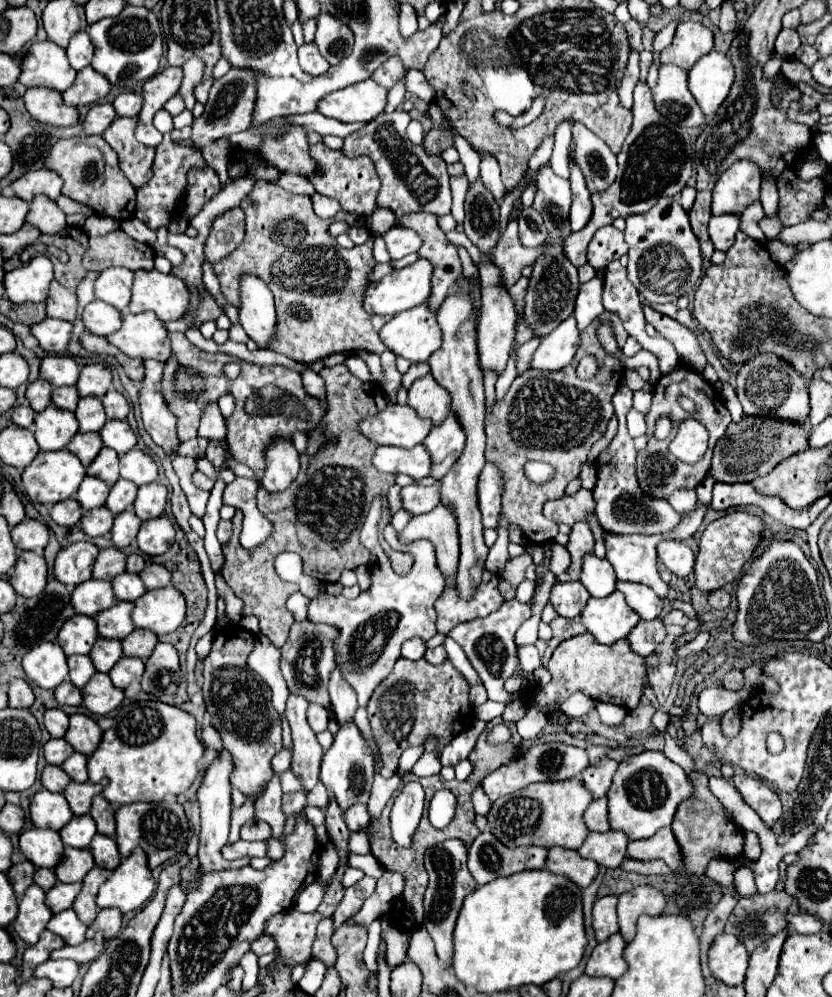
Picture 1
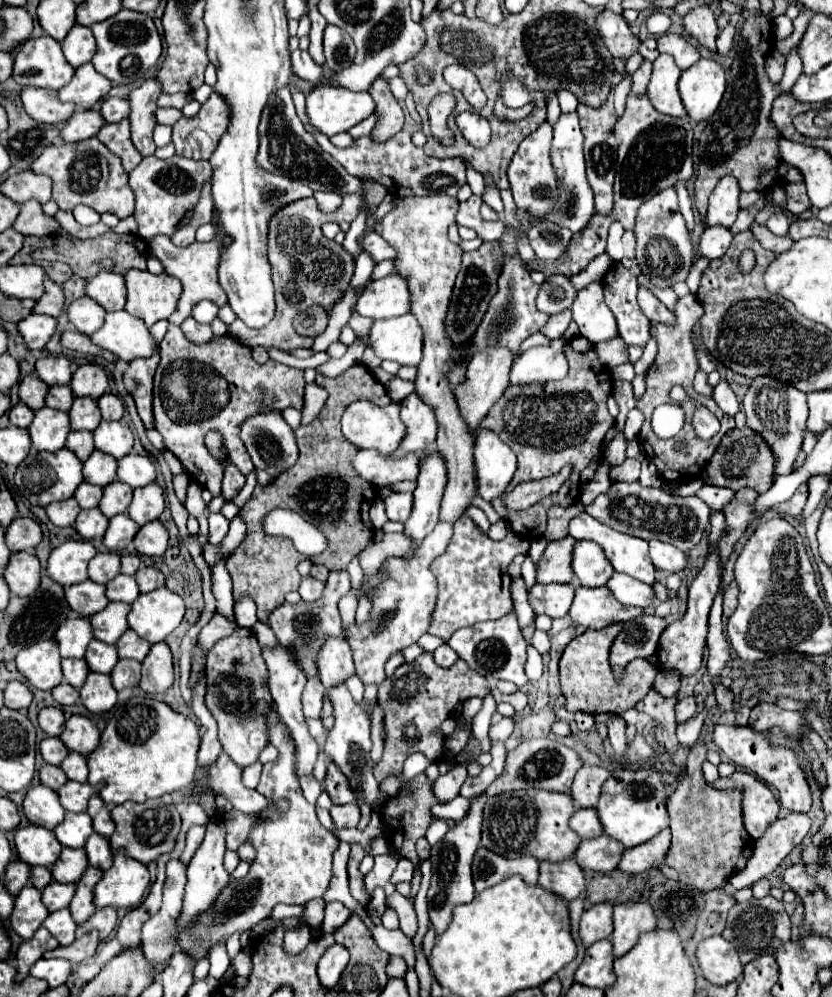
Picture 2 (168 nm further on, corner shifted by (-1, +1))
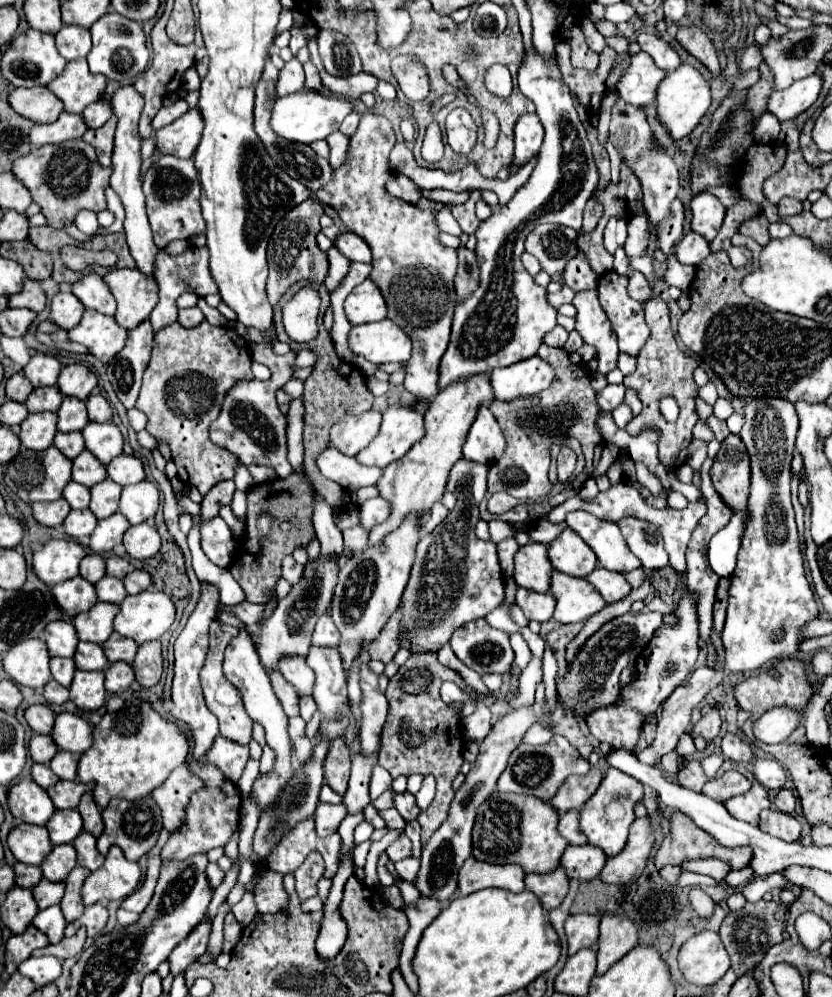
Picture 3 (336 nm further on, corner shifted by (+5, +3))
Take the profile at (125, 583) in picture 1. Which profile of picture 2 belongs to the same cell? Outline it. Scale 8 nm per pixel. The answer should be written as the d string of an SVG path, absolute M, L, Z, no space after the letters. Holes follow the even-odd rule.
M116 575L110 583L106 583L106 597L110 601L124 601L124 603L134 603L134 599L140 595L138 583L130 575Z

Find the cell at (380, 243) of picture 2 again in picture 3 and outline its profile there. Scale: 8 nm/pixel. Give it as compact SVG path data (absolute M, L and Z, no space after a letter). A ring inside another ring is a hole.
M344 231L344 233L334 241L334 245L336 245L336 249L338 249L344 257L348 257L350 261L362 261L362 263L370 263L370 261L372 261L372 253L370 253L368 243L366 243L362 237L354 235L354 233Z

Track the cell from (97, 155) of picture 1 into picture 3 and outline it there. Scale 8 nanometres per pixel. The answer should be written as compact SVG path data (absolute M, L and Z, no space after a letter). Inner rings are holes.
M82 139L66 141L60 145L44 145L32 149L28 155L20 157L12 165L14 177L22 181L32 193L32 201L40 205L40 211L48 219L48 225L54 229L62 229L64 223L72 223L76 213L82 209L102 211L106 209L104 189L108 187L108 179L112 169L100 167L92 145Z

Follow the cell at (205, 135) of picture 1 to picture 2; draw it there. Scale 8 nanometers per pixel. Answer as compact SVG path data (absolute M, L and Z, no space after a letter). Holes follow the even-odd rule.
M212 91L196 117L182 117L174 125L172 143L176 145L176 155L208 161L228 125L230 105L226 103L226 99L222 99L222 95L216 95L216 91Z

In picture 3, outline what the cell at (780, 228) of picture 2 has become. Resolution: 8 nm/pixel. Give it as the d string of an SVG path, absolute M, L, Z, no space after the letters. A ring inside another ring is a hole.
M772 223L770 225L770 237L784 239L788 235L792 235L792 227L790 225L786 225L786 223Z

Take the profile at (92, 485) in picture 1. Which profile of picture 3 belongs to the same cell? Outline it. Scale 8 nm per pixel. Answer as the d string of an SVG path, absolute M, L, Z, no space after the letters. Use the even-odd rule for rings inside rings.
M70 481L62 493L62 497L68 501L68 505L72 509L88 509L88 503L90 503L90 489L80 485L80 483L74 483Z

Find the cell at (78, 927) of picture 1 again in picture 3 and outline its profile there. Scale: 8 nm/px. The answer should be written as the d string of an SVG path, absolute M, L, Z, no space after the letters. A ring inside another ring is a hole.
M52 905L48 909L42 909L36 913L32 925L36 925L42 933L46 933L46 937L50 939L50 943L56 943L64 937L64 927L66 927L66 919L62 915L62 909L58 905Z

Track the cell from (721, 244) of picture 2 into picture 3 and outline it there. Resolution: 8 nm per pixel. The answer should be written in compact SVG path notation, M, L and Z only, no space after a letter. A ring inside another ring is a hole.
M686 233L676 245L674 245L674 257L682 263L682 265L698 265L702 259L706 259L710 253L710 245L708 241L704 241L704 237L700 237L698 233Z

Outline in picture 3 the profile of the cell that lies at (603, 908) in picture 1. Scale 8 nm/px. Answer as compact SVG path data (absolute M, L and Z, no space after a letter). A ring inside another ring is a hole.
M572 915L564 923L568 937L568 955L578 953L580 949L592 947L598 941L600 915Z

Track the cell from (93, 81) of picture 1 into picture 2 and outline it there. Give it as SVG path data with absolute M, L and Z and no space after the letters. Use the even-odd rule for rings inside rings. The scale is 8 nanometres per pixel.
M84 63L76 69L72 81L60 89L60 101L72 101L82 109L94 109L112 89L112 83L94 71L92 63Z

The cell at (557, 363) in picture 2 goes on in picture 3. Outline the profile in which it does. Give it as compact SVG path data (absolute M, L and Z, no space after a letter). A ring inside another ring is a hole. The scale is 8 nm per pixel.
M538 355L508 365L504 369L494 369L490 373L490 385L494 399L514 401L520 397L536 397L540 391L548 389L554 379L554 369Z

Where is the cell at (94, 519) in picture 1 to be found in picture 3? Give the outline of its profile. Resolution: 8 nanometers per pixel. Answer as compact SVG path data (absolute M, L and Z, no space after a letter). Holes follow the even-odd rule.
M90 509L70 511L68 517L64 519L64 531L66 531L66 535L80 539L80 537L88 537L96 529L96 523L98 523L98 519L92 515Z

